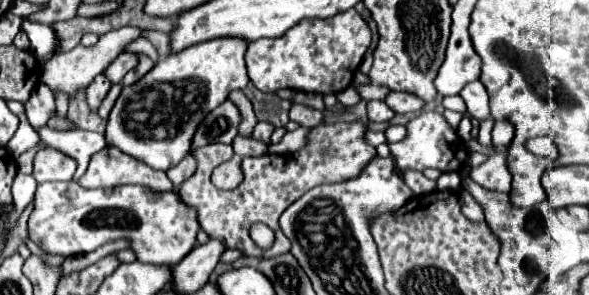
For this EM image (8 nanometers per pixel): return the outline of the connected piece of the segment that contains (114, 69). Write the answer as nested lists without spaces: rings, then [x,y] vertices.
[[[125,52],[125,54],[117,56],[115,62],[113,62],[113,66],[109,66],[109,70],[105,70],[105,72],[109,74],[109,80],[111,80],[113,84],[117,84],[117,82],[121,82],[123,76],[125,76],[129,70],[133,70],[137,64],[139,64],[137,54]]]

